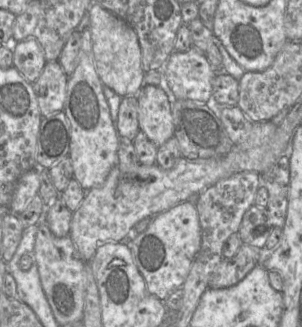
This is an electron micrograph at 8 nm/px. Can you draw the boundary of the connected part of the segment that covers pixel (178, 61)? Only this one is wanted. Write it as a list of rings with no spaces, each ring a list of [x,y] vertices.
[[[195,47],[186,52],[174,51],[164,65],[165,77],[169,88],[177,99],[193,100],[207,103],[213,99],[213,79],[218,71],[215,70],[206,55]]]

